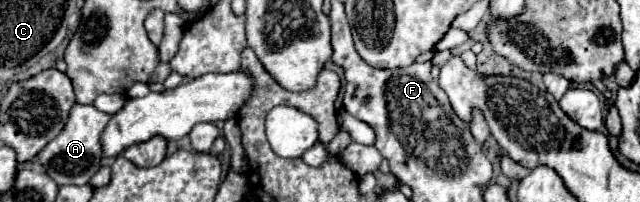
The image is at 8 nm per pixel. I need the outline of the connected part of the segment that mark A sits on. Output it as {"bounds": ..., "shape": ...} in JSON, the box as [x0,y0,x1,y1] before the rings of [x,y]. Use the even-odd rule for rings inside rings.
{"bounds":[38,105,112,185],"shape":[[[74,105],[62,133],[38,153],[38,161],[58,185],[84,185],[98,173],[102,167],[102,131],[110,119],[112,115],[98,111],[94,105]]]}

